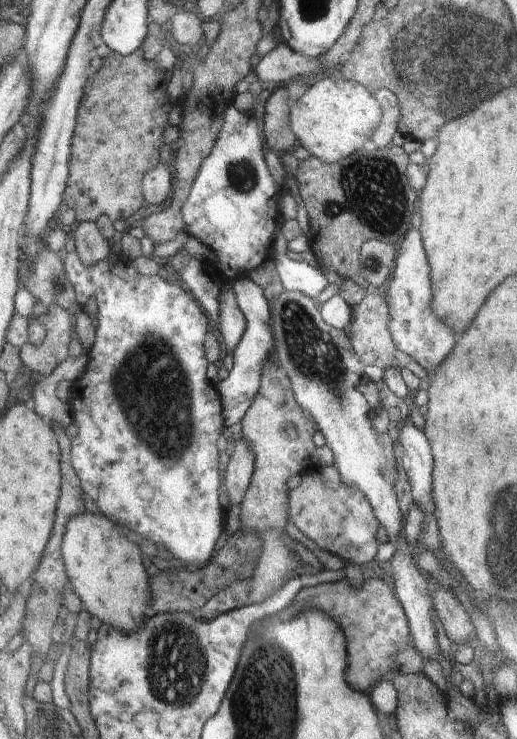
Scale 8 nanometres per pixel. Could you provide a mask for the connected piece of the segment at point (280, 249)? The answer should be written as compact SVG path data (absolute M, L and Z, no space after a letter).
M280 230L274 232L273 250L276 250L275 270L280 278L280 286L283 287L283 290L300 292L300 294L304 294L307 297L310 296L310 298L316 300L320 292L322 293L328 284L326 277L324 277L318 267L312 261L299 262L294 260L294 258L290 258L286 236Z

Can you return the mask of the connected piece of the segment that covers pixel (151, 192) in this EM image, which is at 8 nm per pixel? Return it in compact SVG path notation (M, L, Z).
M158 164L142 178L142 196L146 205L160 206L173 195L172 172L167 165Z

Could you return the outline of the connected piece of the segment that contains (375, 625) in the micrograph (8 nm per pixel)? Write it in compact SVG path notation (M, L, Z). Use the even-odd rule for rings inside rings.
M342 570L342 579L334 582L320 583L308 588L302 588L294 602L278 613L280 618L292 618L300 610L306 608L320 608L324 612L334 612L330 618L338 622L346 640L346 682L352 690L368 692L371 687L380 682L384 676L393 670L395 655L404 646L412 646L409 622L400 600L394 594L392 584L366 576L360 588L352 586L345 572ZM322 596L328 596L324 602Z

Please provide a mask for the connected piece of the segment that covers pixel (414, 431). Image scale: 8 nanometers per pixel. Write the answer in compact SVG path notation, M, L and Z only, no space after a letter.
M402 420L399 425L397 444L402 447L401 463L410 482L412 499L423 512L436 514L430 498L430 472L432 456L426 435L421 432L412 420Z

